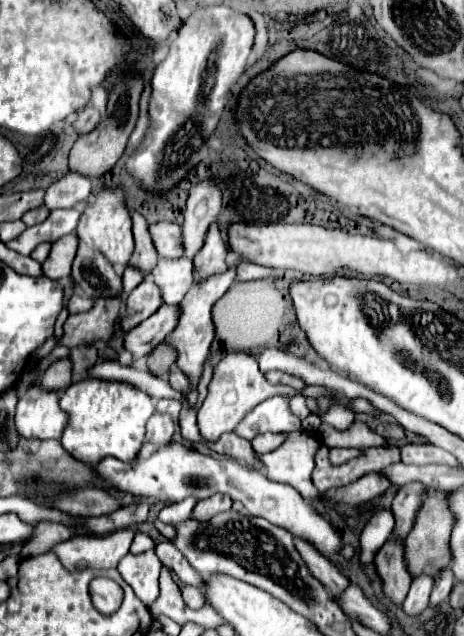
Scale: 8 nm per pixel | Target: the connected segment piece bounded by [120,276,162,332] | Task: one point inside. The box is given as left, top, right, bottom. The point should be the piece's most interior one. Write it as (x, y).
(144, 300)

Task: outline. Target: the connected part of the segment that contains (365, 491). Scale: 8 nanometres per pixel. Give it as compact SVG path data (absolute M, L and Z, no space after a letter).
M370 472L370 474L364 474L360 480L356 480L356 484L352 484L352 486L330 490L326 494L326 498L334 498L338 502L348 502L348 504L356 506L356 504L364 504L368 500L382 496L390 486L392 486L392 482L384 474Z

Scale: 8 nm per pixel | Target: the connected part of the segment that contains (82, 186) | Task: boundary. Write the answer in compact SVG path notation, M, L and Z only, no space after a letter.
M68 172L64 178L54 182L44 196L44 206L48 210L56 208L74 208L78 202L84 202L90 196L92 182L76 172Z

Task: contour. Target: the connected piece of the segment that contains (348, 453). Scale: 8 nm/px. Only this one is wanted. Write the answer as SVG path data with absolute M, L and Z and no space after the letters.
M332 448L332 450L330 450L330 462L332 462L332 464L344 464L344 462L348 462L350 458L354 458L354 456L358 456L358 454L362 454L362 450Z

